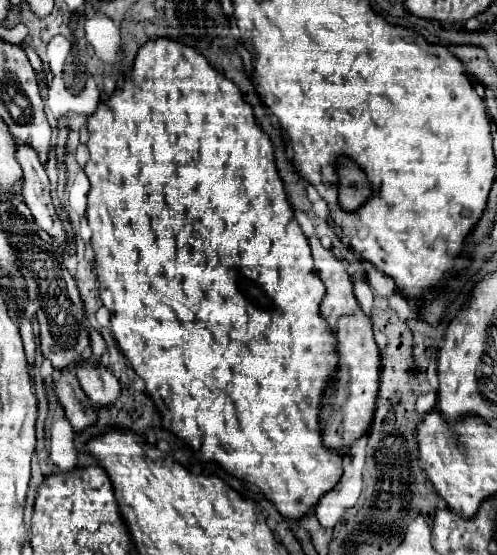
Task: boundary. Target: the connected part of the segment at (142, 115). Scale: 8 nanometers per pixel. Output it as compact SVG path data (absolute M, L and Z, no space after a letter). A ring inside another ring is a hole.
M155 40L143 44L125 86L127 88L123 90L115 90L113 96L105 104L99 104L97 112L89 116L87 128L91 136L87 140L87 148L91 158L85 166L91 182L87 216L93 230L91 246L95 252L99 296L111 312L115 340L133 370L143 378L145 390L155 402L165 430L185 440L201 460L215 462L235 478L259 486L283 518L299 520L313 514L321 496L331 492L343 476L343 456L337 456L335 450L321 442L319 426L321 398L331 378L337 374L339 360L337 340L319 312L325 286L313 266L309 242L293 216L293 208L277 174L271 140L255 122L253 108L243 100L241 90L221 72L211 68L205 56L197 54L189 46L181 46L179 42Z

